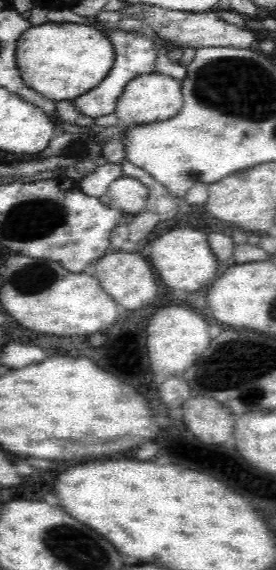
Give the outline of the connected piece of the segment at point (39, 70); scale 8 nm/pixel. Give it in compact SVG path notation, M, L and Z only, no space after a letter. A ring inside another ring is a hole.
M47 22L31 27L17 43L17 69L25 85L46 99L56 103L74 101L93 89L109 73L114 51L104 33L93 26L77 23Z

